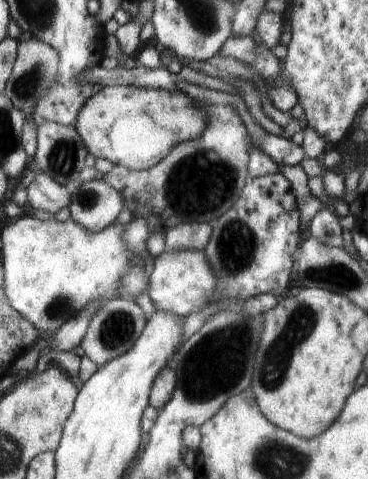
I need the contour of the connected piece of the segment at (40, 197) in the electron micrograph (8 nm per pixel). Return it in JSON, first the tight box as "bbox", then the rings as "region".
{"bbox":[27,173,72,214],"region":[[[39,173],[27,189],[28,203],[34,209],[56,214],[72,204],[71,189],[60,185],[55,177]]]}

